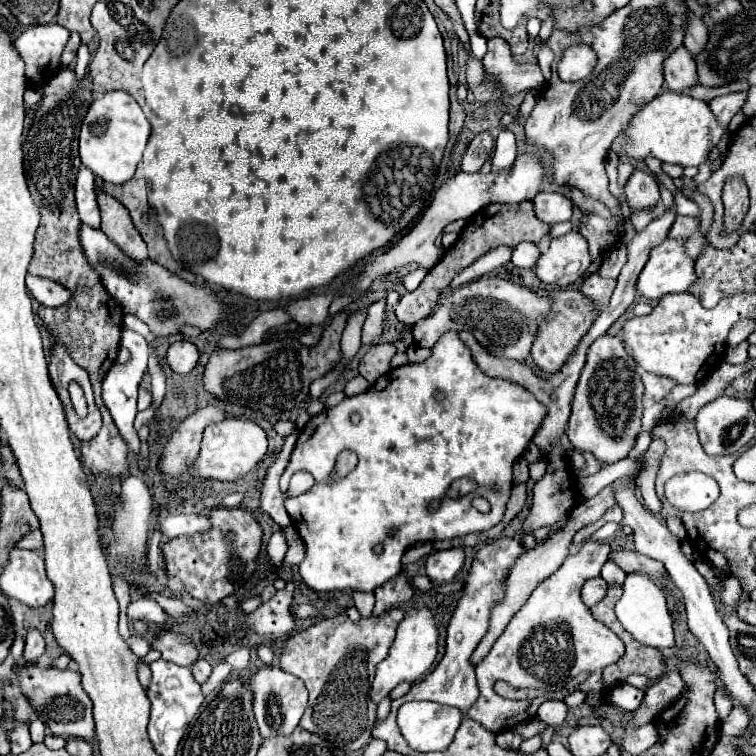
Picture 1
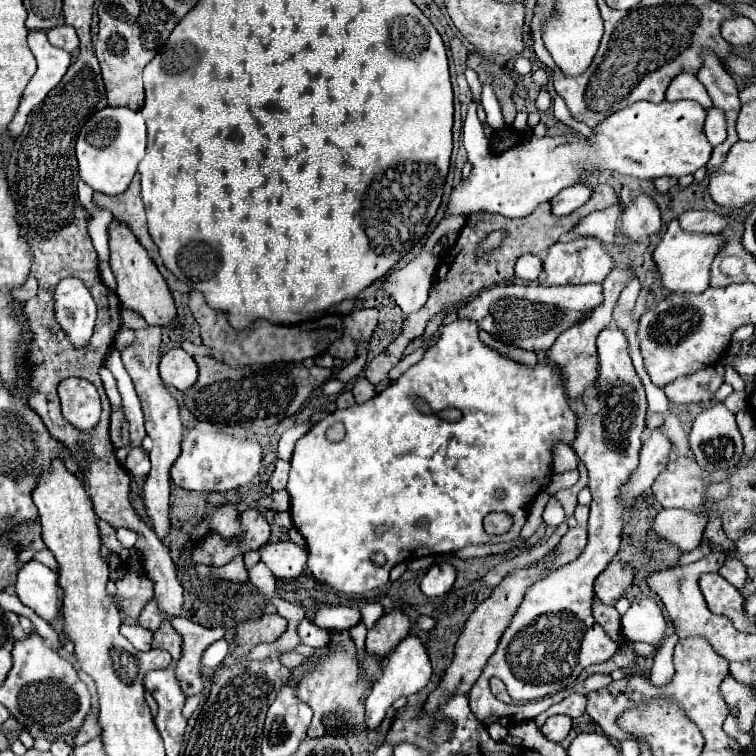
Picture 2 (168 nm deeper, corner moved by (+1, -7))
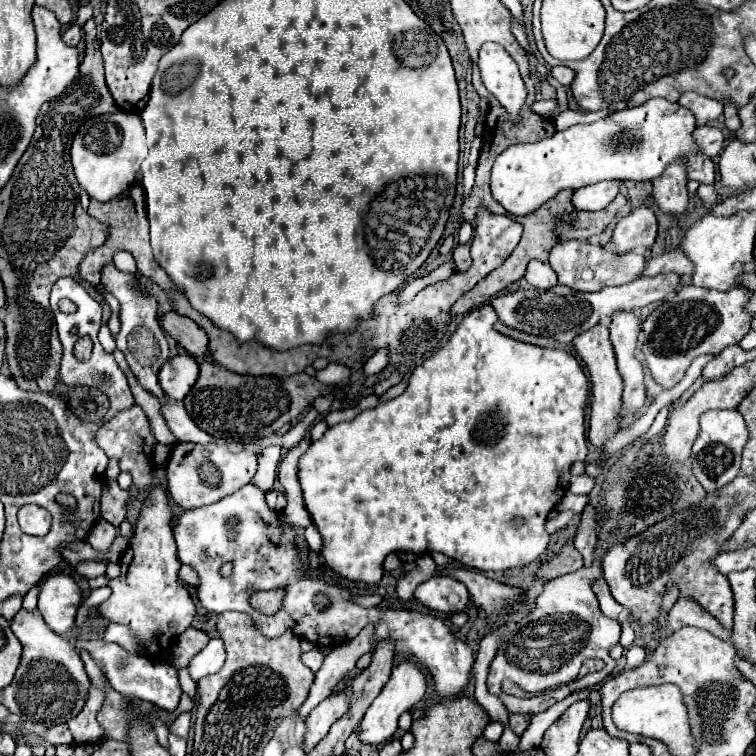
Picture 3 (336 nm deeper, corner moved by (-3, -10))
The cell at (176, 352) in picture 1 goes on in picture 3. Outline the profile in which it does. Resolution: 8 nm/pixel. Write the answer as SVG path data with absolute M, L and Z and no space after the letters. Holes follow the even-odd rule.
M182 354L164 362L158 372L158 382L170 400L182 400L198 378L198 364L192 356Z

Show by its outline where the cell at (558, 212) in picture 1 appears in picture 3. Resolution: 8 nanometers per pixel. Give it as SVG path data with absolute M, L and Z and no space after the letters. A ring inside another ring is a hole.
M606 180L600 184L590 184L588 188L576 190L572 202L576 210L602 210L616 198L616 194L620 192L620 184L622 180L612 180L612 182Z

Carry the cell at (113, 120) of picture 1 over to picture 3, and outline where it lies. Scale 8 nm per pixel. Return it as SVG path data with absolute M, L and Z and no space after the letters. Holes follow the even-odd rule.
M114 112L88 118L76 132L70 148L70 160L78 184L98 202L108 202L134 184L134 176L146 158L144 126L138 116Z

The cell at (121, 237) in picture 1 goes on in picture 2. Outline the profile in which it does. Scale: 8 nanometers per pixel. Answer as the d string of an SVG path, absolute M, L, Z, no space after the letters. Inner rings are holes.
M114 219L108 227L108 243L110 243L110 265L118 281L116 295L122 307L140 313L150 325L174 325L176 307L170 289L160 271L156 269L156 265L150 261L146 249L136 241L132 229L128 229L128 225L124 225L122 221Z

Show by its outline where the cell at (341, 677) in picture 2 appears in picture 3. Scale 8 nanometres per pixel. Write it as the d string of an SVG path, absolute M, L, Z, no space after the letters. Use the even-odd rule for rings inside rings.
M336 692L322 700L306 718L306 736L304 736L304 752L312 752L312 748L328 734L330 726L348 712L348 694Z

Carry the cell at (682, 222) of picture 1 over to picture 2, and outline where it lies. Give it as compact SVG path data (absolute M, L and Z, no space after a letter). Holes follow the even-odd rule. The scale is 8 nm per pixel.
M686 211L678 217L678 221L686 233L718 233L722 229L732 229L741 239L744 230L742 224L724 219L722 215L712 211Z

